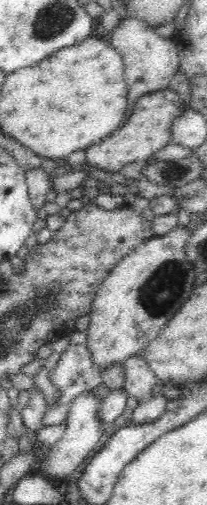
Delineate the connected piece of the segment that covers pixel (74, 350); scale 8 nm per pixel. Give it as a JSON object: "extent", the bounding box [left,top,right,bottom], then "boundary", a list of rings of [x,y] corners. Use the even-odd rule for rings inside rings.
{"extent":[43,343,102,428],"boundary":[[[71,343],[59,358],[47,379],[59,390],[58,402],[47,408],[43,428],[63,424],[68,416],[72,399],[80,392],[93,390],[102,384],[101,372],[94,367],[90,351],[84,343]]]}

